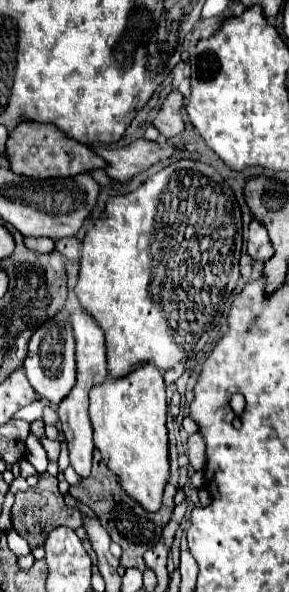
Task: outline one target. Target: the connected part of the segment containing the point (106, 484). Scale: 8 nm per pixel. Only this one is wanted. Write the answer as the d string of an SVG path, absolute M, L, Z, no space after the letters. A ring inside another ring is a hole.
M90 475L86 479L82 479L78 485L70 487L70 493L80 497L82 503L86 503L102 521L104 529L108 531L108 535L112 537L114 543L118 543L122 547L122 557L120 557L120 565L122 567L136 567L140 571L146 569L144 565L144 551L148 551L158 539L160 533L164 529L164 525L170 521L170 515L174 511L174 495L176 495L176 487L172 483L166 485L164 495L162 495L162 507L156 513L146 511L138 501L134 501L118 483L118 479L114 475L106 475L106 479L100 479L96 475Z

